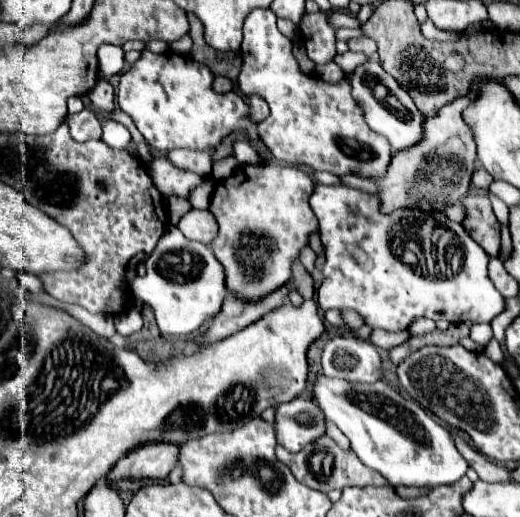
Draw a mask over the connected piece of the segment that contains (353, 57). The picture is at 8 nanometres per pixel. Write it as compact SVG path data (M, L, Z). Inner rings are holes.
M345 52L345 54L337 54L333 58L333 62L339 64L343 72L353 72L353 68L363 64L365 60L369 60L369 58L365 54L361 54L361 52Z

